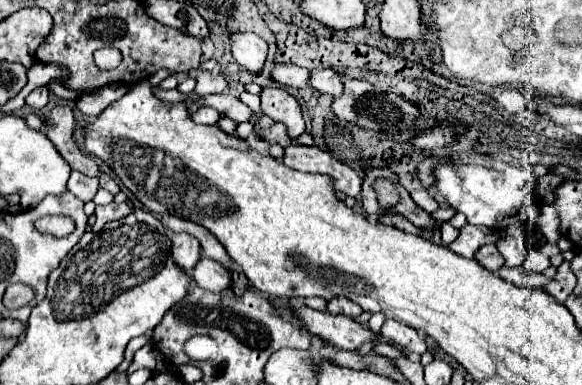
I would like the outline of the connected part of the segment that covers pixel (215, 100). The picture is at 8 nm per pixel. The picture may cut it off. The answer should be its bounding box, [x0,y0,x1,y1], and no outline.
[184,93,250,123]

